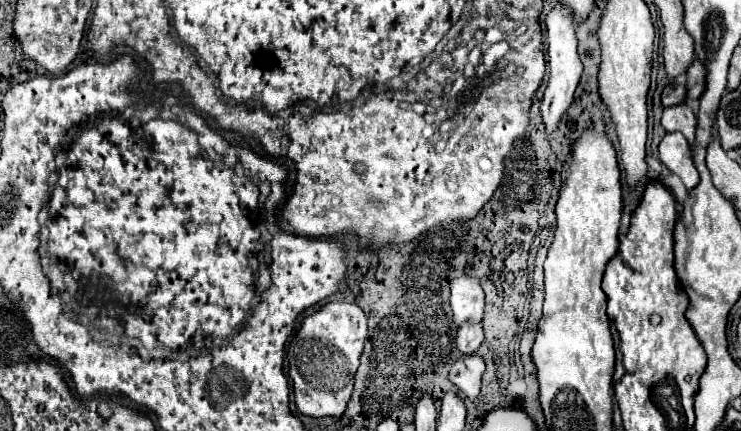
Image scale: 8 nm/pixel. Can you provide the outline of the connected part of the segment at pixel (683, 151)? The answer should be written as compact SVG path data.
M668 133L662 139L660 161L682 179L688 191L692 191L698 185L698 169L692 159L692 149L682 133Z

